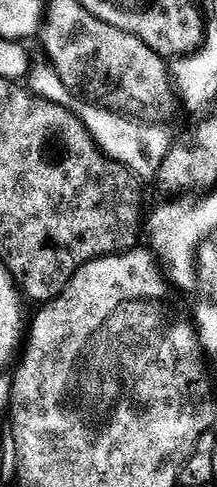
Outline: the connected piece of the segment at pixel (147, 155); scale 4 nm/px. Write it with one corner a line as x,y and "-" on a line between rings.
84,103
84,106
78,109
78,116
101,151
107,157
113,157
118,163
122,163
131,173
135,173
141,179
147,179
147,177
152,179
157,176
174,142
174,134
172,135
168,129
163,129
160,123
153,123
148,119
137,119
135,116
125,115
112,107

